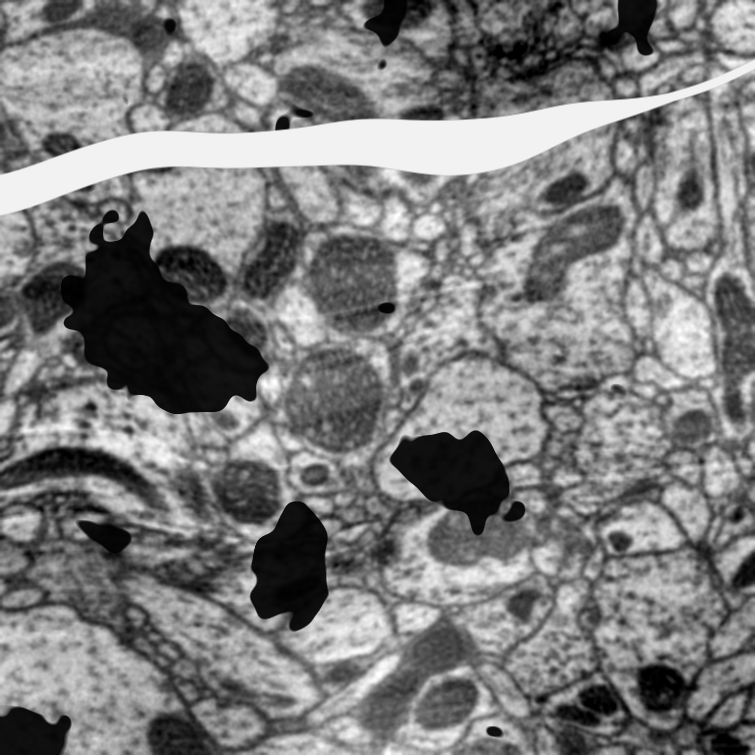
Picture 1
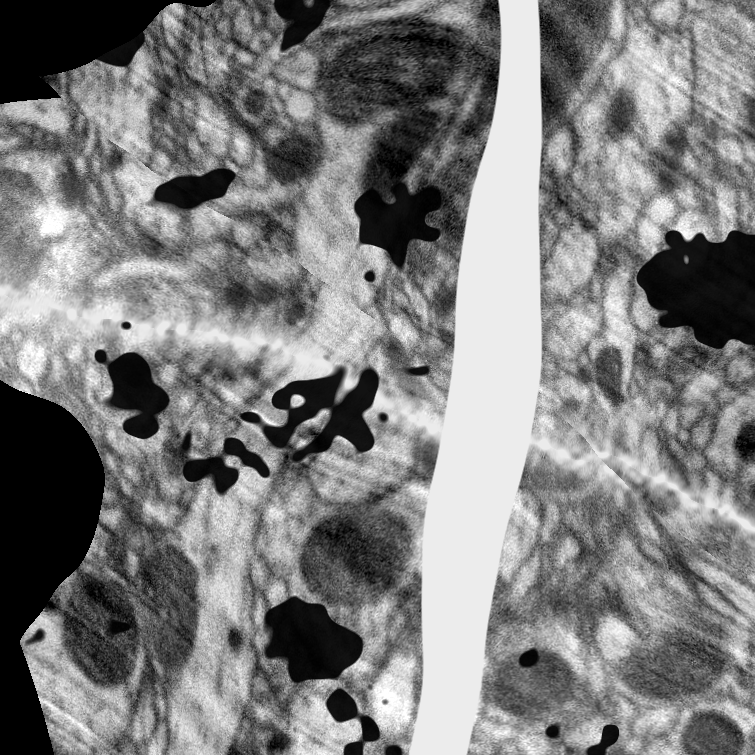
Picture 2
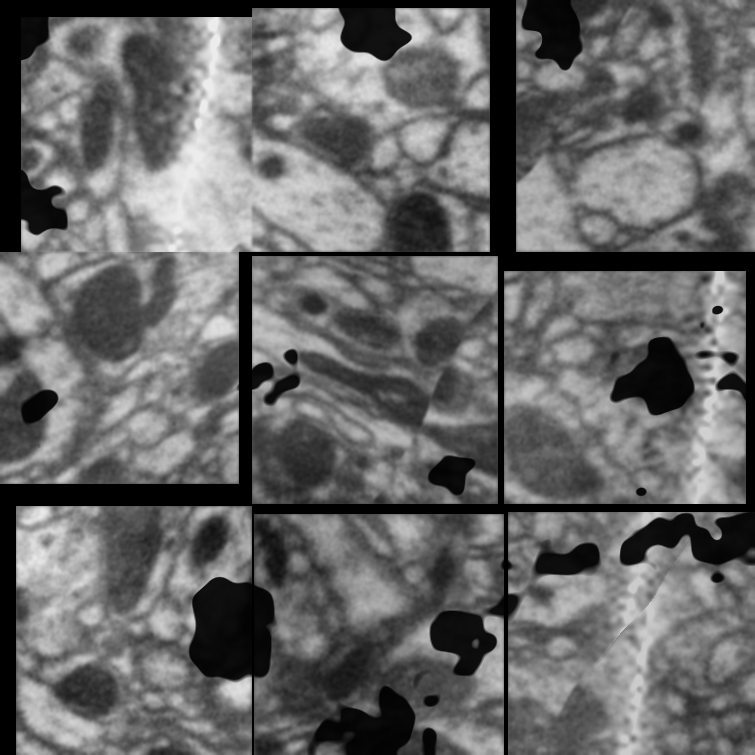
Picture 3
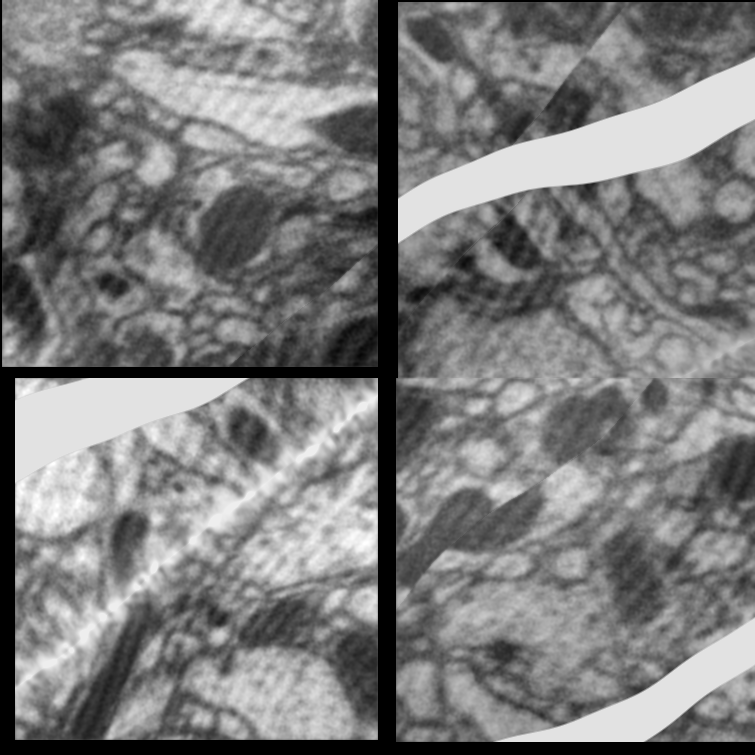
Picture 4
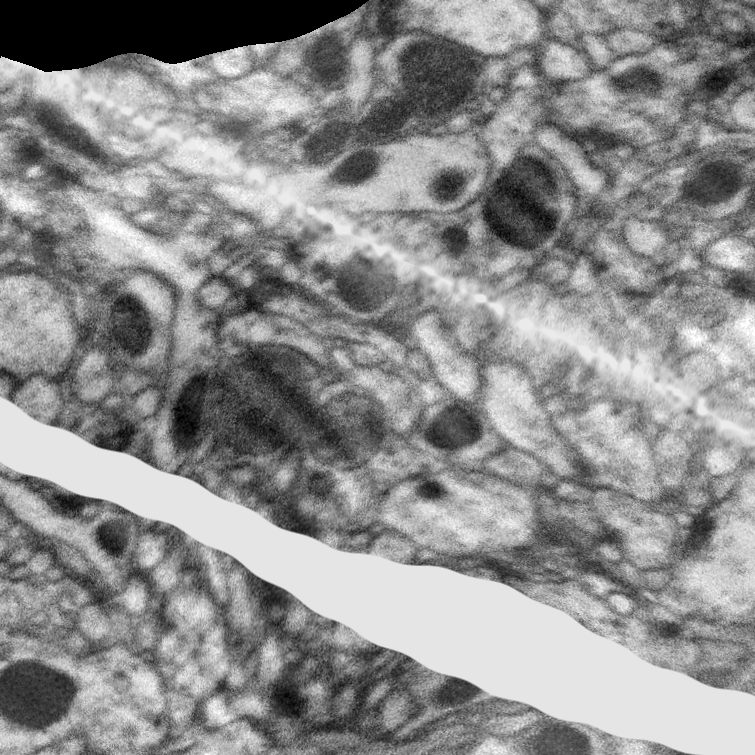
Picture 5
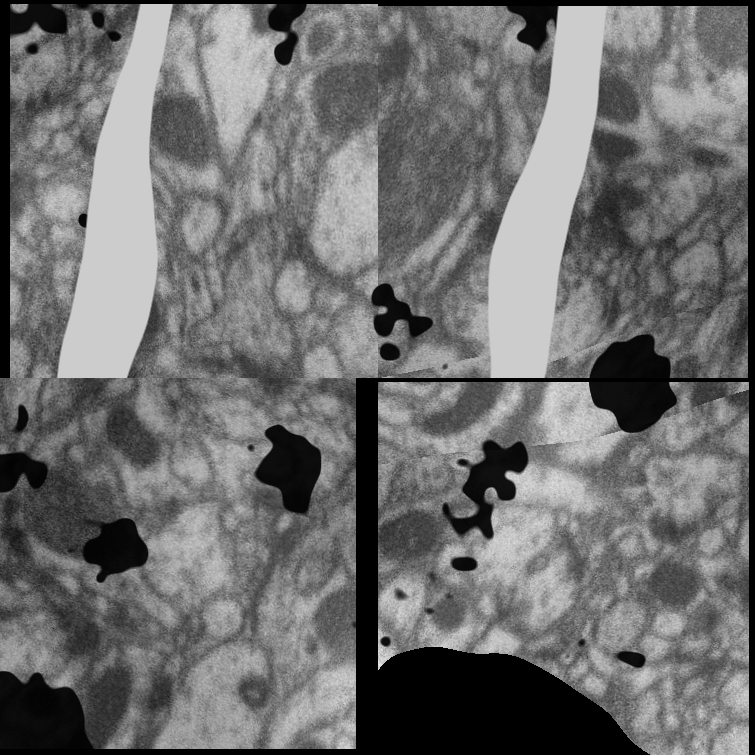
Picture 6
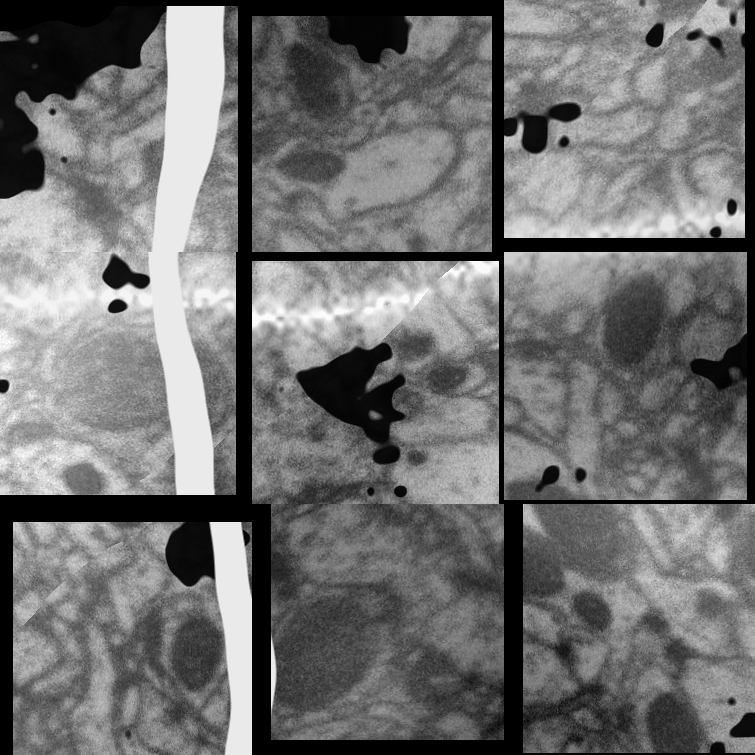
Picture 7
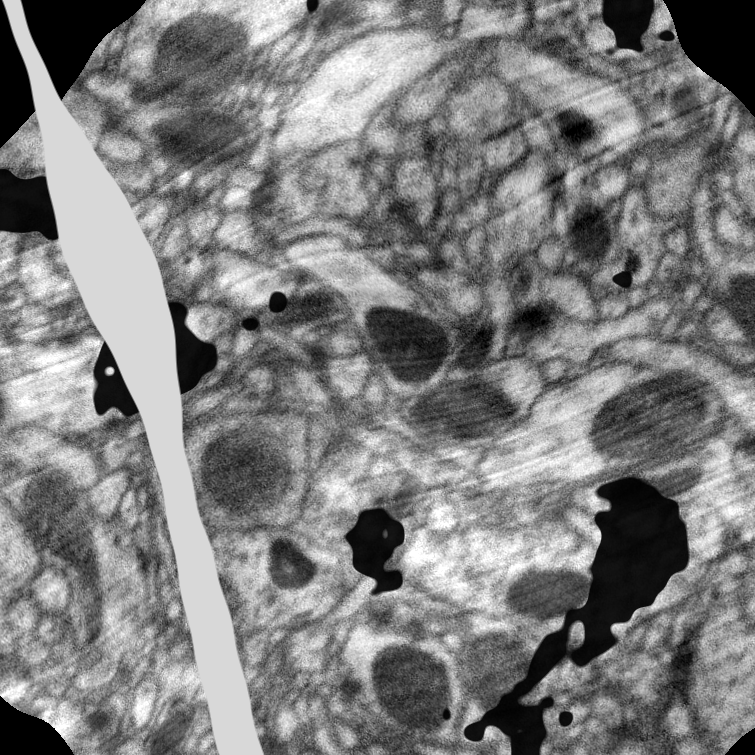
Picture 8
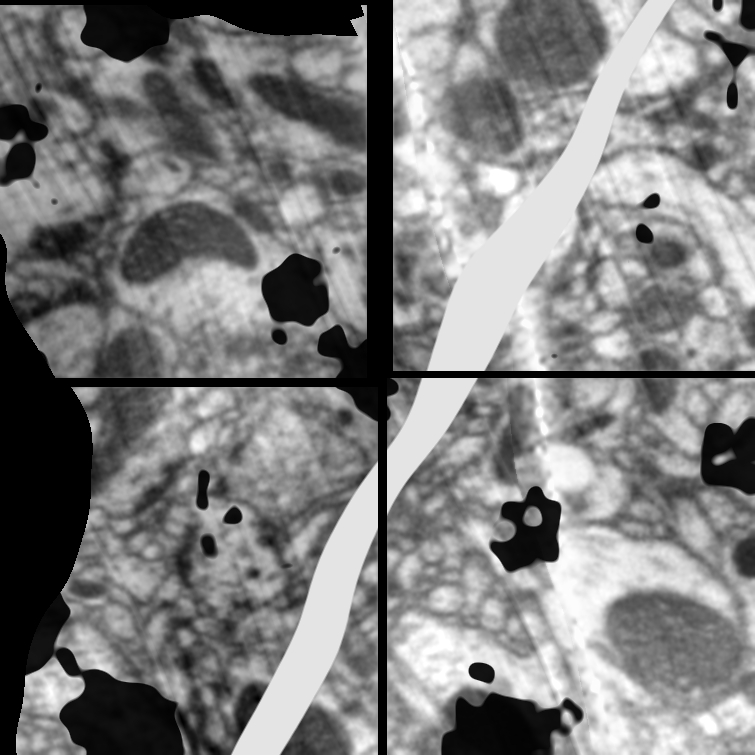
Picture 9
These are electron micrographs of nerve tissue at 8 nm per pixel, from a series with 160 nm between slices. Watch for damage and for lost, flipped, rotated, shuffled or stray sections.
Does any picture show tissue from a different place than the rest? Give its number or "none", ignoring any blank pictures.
1

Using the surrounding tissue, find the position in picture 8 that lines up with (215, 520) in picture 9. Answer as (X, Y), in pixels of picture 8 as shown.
(227, 548)

